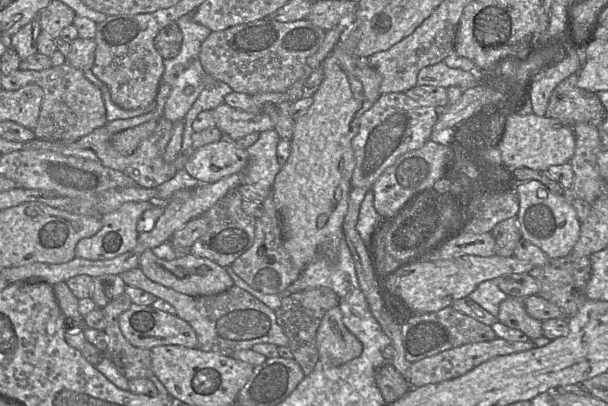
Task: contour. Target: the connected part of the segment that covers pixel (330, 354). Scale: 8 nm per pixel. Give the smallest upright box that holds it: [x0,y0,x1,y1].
[316,306,363,366]

